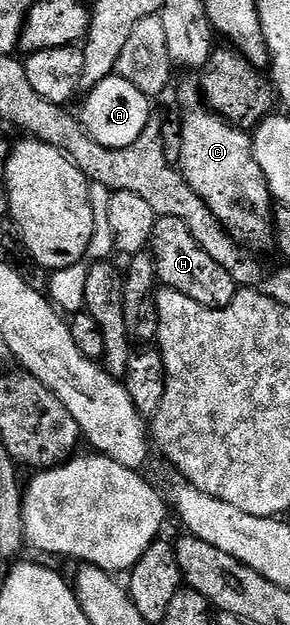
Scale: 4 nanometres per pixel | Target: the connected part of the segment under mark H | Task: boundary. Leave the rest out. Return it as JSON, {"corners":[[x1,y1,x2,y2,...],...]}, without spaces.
{"corners":[[157,218,148,249,153,256,159,282,165,288,180,291,180,295,188,295,188,299,196,299,196,303,204,307,228,307,239,291,240,286,234,282,232,275,228,275,228,271,224,271,224,267,220,267,220,263,211,259,208,251,204,251,204,247,200,247,200,243,192,239,188,227,180,223,180,219]]}

